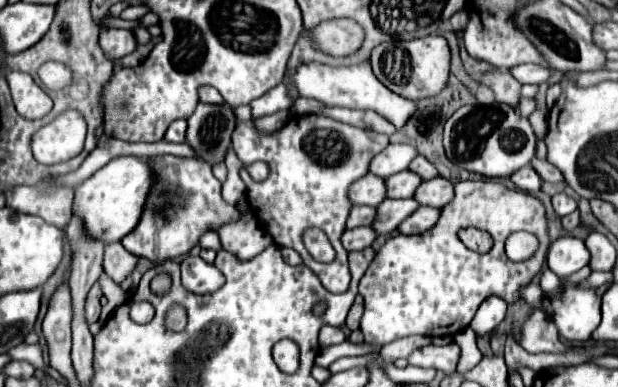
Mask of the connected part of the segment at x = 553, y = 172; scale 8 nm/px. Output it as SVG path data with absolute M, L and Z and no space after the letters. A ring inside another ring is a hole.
M533 158L533 162L531 162L531 166L537 170L537 174L545 180L545 182L563 182L563 174L553 166L553 164L549 164L549 162L543 162L543 160L539 160L539 158Z

